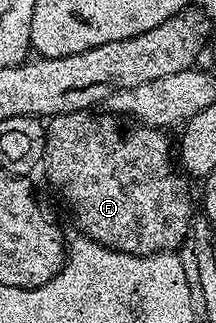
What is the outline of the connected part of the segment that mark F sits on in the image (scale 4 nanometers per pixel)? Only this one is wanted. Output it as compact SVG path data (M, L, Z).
M79 110L69 114L57 114L47 123L44 131L44 160L42 170L48 173L48 182L64 197L64 202L70 209L76 213L76 222L81 226L83 233L92 238L98 244L108 246L111 250L126 252L134 256L150 256L151 254L166 253L168 251L177 251L186 242L190 234L190 227L194 219L194 202L188 199L188 186L185 175L178 169L174 161L174 146L168 143L168 138L163 129L146 126L143 124L133 125L133 130L127 130L123 126L121 119L111 112L96 115L96 112Z

